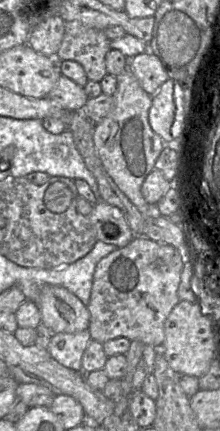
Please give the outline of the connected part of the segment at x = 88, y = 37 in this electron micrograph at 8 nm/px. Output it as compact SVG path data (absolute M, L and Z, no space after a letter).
M78 21L65 22L65 34L54 59L78 62L89 80L100 82L107 74L105 58L111 41L104 30L85 27Z

